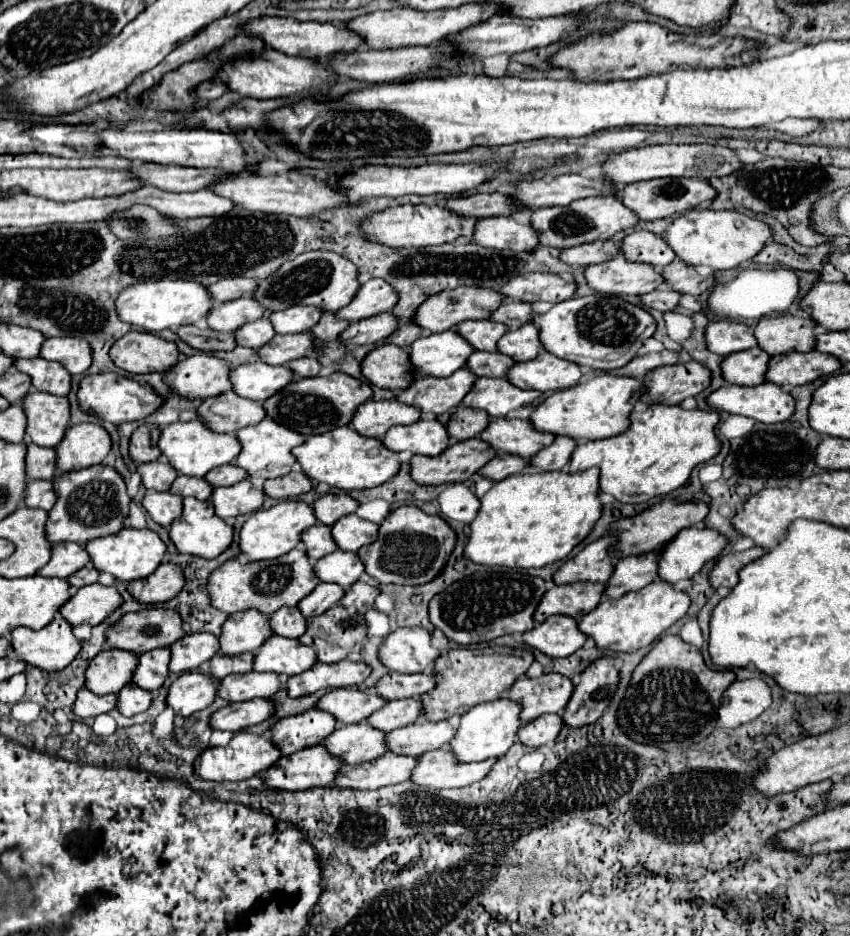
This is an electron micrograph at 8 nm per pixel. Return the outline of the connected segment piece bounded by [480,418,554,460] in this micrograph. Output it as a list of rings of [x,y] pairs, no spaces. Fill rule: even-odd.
[[[500,418],[492,422],[486,428],[486,432],[480,434],[480,440],[490,444],[494,450],[502,450],[502,452],[520,456],[524,460],[530,460],[542,448],[552,444],[554,436],[546,436],[546,434],[530,430],[528,420]]]

